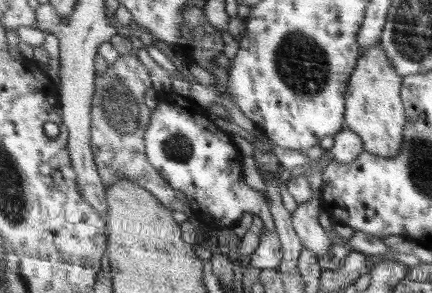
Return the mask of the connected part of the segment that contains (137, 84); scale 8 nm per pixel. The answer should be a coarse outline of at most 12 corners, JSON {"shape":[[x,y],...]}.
{"shape":[[138,53],[97,76],[94,161],[105,187],[128,179],[170,211],[189,199],[145,154],[154,89]]}

